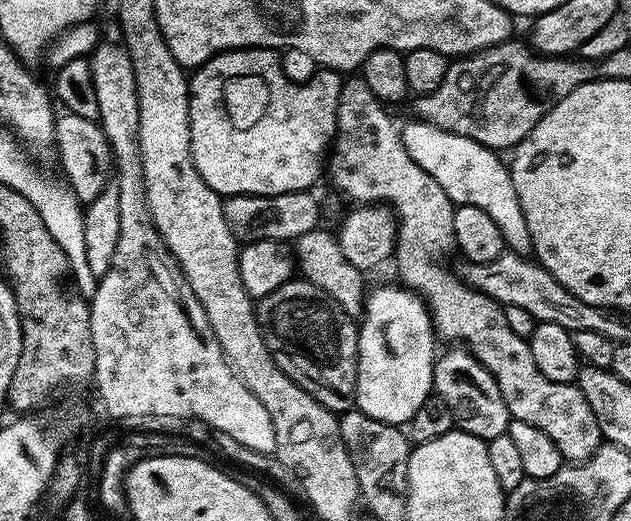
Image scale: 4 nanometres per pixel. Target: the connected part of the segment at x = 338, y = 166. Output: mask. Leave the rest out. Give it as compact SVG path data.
M349 77L342 82L341 92L339 93L339 105L337 106L337 133L333 137L331 150L327 155L327 179L334 183L339 190L345 195L350 195L357 205L391 205L391 210L397 221L397 245L395 248L395 260L397 259L397 275L402 284L408 290L414 291L417 296L425 303L425 307L429 310L429 316L433 319L433 330L438 340L446 339L446 344L460 345L487 369L487 373L491 373L491 377L495 377L495 381L499 385L499 393L503 393L503 401L507 405L510 416L519 421L527 421L527 425L535 425L535 429L543 429L543 433L547 433L547 437L551 437L551 441L555 441L555 445L559 445L559 453L562 460L568 461L570 464L582 463L587 461L596 451L603 445L601 430L599 429L599 421L595 421L595 413L591 413L591 405L587 405L587 397L583 397L583 393L573 383L560 383L559 381L547 381L547 377L543 377L543 373L539 373L539 365L535 365L535 357L531 357L531 349L529 348L529 340L519 337L507 325L507 317L505 316L505 307L497 303L491 297L487 297L482 291L475 290L470 287L456 270L445 264L445 258L452 252L455 247L455 205L451 201L451 197L447 197L447 193L443 193L439 181L435 181L435 177L431 177L431 173L427 173L427 169L419 169L419 165L415 165L415 161L411 157L411 153L407 153L407 149L401 140L401 133L398 124L393 124L393 119L388 115L386 104L382 103L379 97L375 97L375 93L371 93L371 88L367 86L367 81L360 77Z

